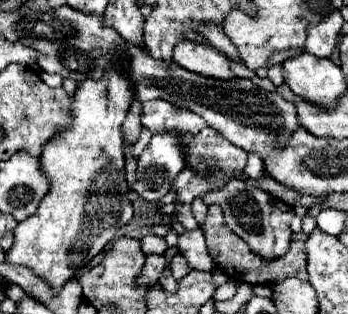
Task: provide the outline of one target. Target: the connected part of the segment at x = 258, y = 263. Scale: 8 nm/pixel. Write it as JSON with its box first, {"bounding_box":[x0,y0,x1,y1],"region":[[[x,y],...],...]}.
{"bounding_box":[203,205,307,285],"region":[[[211,205],[205,225],[203,225],[203,235],[207,239],[207,251],[213,257],[217,269],[221,269],[229,279],[239,281],[239,283],[249,283],[249,285],[265,285],[265,283],[275,283],[285,277],[299,277],[307,279],[307,255],[305,255],[305,243],[303,241],[293,241],[287,255],[275,259],[275,261],[261,261],[257,255],[249,251],[245,241],[237,237],[221,219],[221,207]]]}

